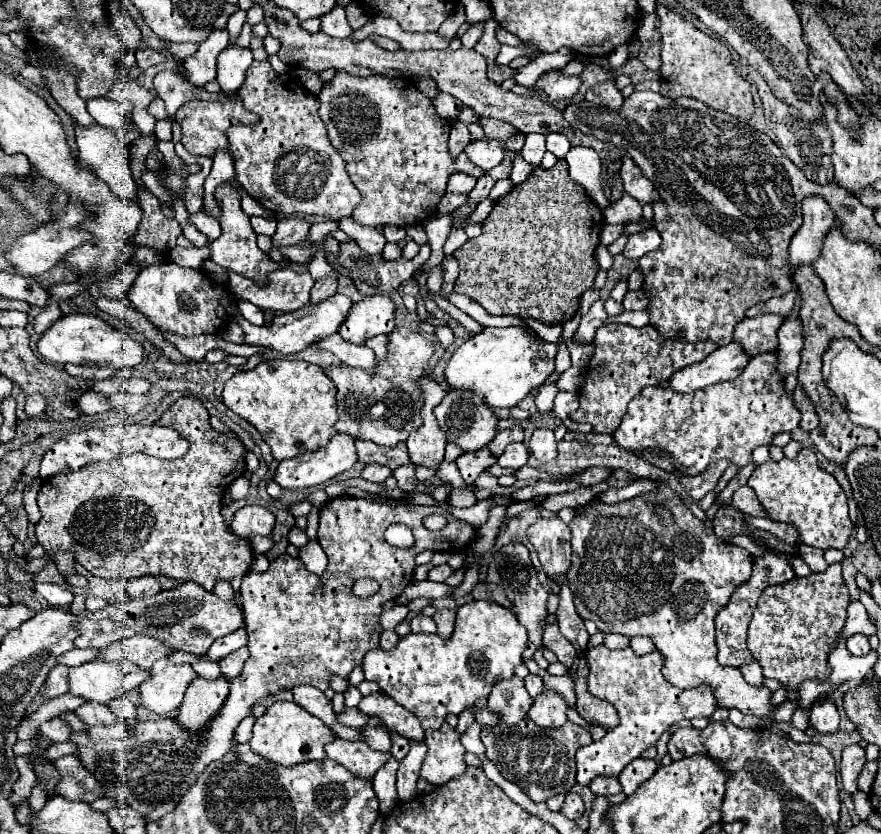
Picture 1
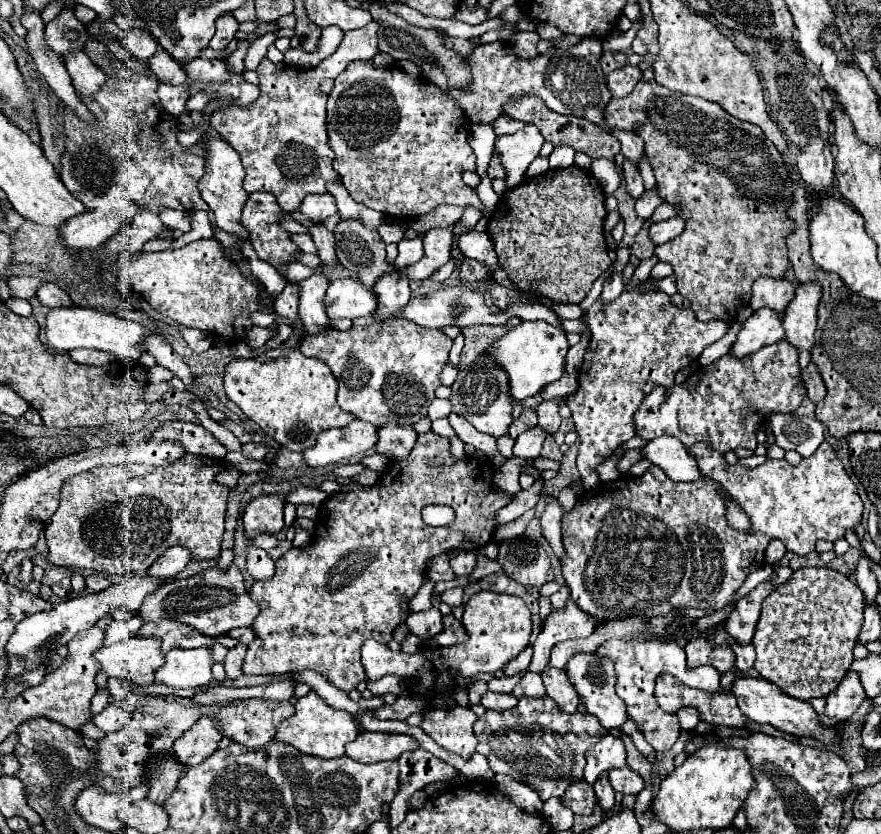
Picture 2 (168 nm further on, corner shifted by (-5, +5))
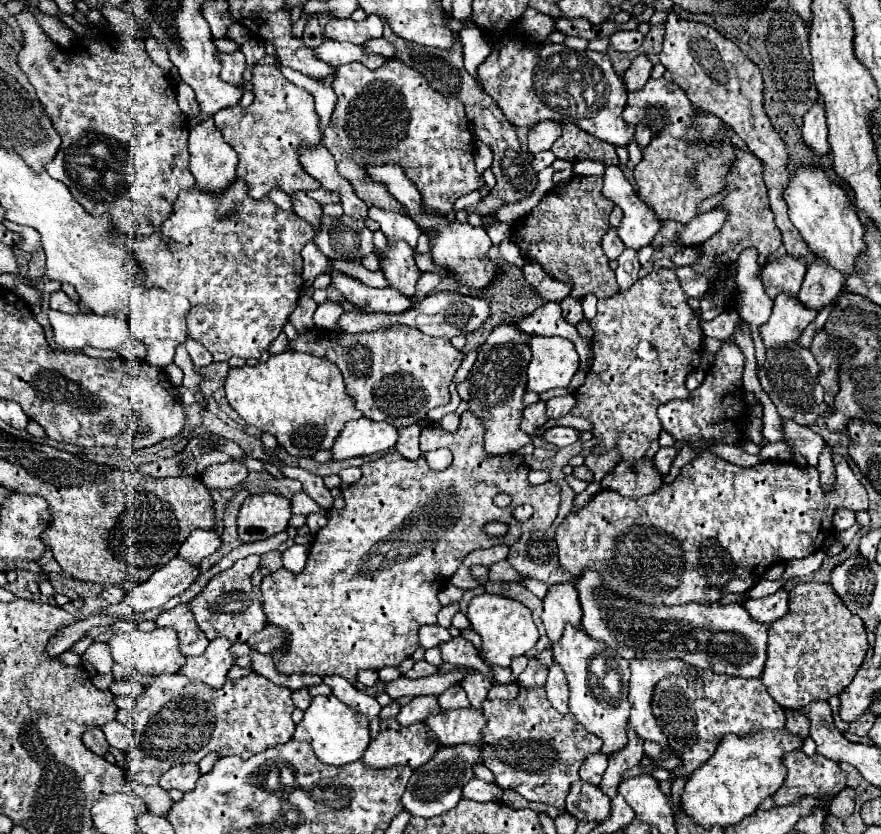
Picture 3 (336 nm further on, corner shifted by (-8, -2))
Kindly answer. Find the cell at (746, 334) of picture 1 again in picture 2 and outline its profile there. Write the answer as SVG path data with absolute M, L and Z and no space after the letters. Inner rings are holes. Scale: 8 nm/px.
M761 277L753 283L753 297L751 297L751 309L769 307L777 311L777 315L783 315L791 299L795 297L795 287L789 281L777 281L769 277Z

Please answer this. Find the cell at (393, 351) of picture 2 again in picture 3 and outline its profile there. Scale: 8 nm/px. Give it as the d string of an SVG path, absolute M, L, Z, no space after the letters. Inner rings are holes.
M288 322L284 326L284 334L288 336L290 350L308 352L312 356L328 358L340 368L346 388L348 388L348 394L354 398L356 408L362 410L366 418L376 420L376 422L386 420L386 422L394 424L396 428L404 428L414 422L422 422L428 410L450 402L448 388L452 384L454 372L458 370L458 366L462 364L462 358L464 358L464 354L460 350L456 350L448 338L426 336L420 330L408 328L404 324L378 328L378 330L364 332L364 334L344 334L344 332L320 330L320 328L312 328L308 332L296 332L296 328Z

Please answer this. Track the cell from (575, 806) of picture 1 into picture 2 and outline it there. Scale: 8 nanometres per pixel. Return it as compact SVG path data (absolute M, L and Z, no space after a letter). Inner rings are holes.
M577 781L573 783L565 795L561 797L563 805L569 807L575 815L591 815L593 811L593 805L595 805L595 793L593 793L593 787L585 781Z

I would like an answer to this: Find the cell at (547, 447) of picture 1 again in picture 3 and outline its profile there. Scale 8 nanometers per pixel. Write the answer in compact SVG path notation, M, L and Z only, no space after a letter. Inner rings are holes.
M568 394L568 396L558 396L558 398L550 398L548 400L548 410L546 410L546 414L548 414L548 418L562 418L564 414L568 414L572 408L574 408L574 404L576 404L576 400L574 400L574 396L572 394Z

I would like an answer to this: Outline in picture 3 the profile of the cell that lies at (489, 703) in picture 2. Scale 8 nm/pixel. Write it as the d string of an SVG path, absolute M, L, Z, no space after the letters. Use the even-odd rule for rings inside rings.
M496 682L496 684L490 688L488 698L490 698L490 700L494 700L494 698L512 700L512 698L516 698L516 694L518 694L518 684L516 684L516 682L512 682L512 684L498 684L498 682Z

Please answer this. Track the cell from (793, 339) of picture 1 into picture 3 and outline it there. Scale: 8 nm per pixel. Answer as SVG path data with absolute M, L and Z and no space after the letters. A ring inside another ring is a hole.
M814 256L812 264L808 264L808 272L804 276L798 300L808 308L820 310L838 296L844 282L846 276L842 272L828 268L828 264L824 264L818 256Z

